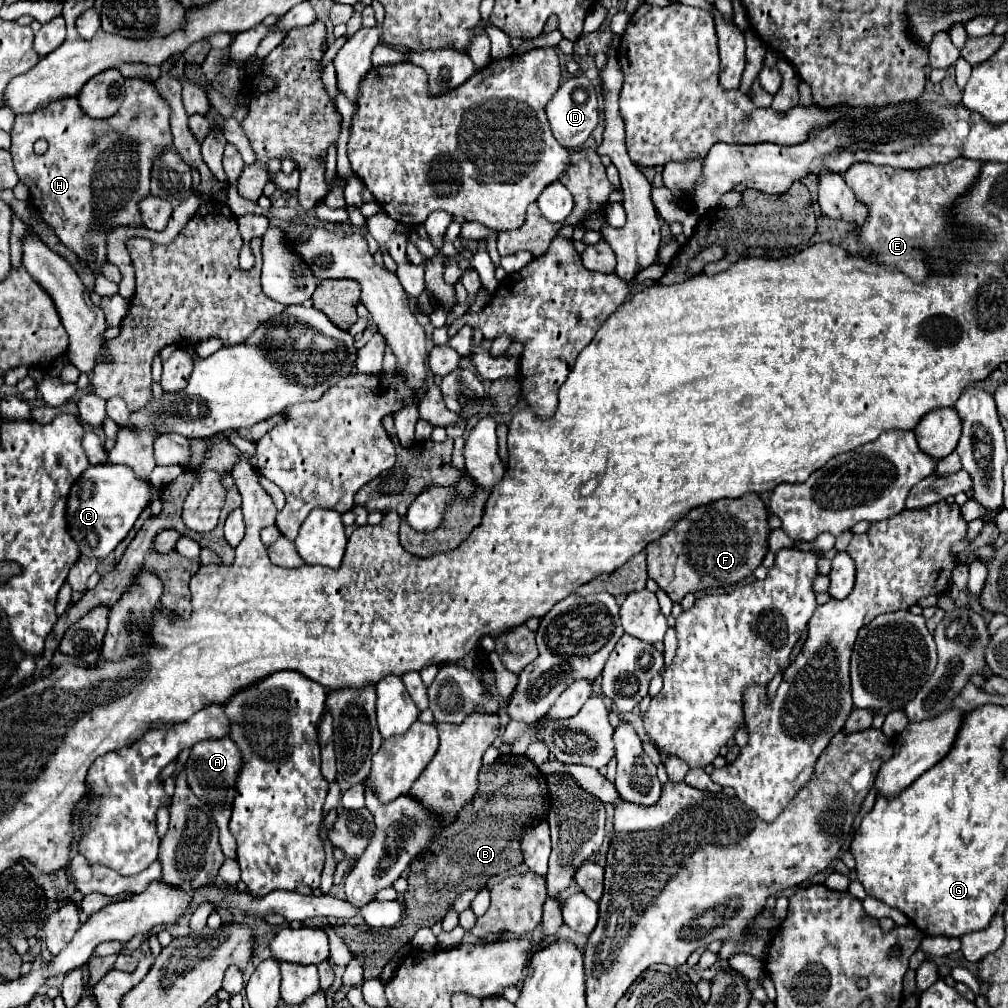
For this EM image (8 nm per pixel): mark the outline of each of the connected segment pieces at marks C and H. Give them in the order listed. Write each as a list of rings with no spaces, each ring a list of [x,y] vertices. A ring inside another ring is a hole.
[[[90,465],[72,485],[70,495],[68,495],[68,505],[66,505],[66,521],[68,521],[68,531],[72,539],[80,547],[80,555],[84,557],[94,557],[94,559],[104,559],[108,553],[114,551],[114,547],[128,535],[132,529],[134,521],[138,519],[140,511],[150,503],[152,497],[156,497],[158,491],[144,479],[134,477],[132,469],[126,465]]]
[[[126,79],[126,99],[116,115],[110,119],[90,119],[78,105],[76,97],[60,99],[50,103],[46,109],[18,115],[12,127],[12,159],[16,175],[20,183],[30,189],[30,205],[42,215],[44,223],[56,233],[56,237],[82,261],[94,257],[94,265],[98,273],[102,273],[106,257],[106,239],[108,233],[120,225],[142,225],[140,201],[150,195],[150,173],[154,161],[162,157],[162,153],[172,147],[170,135],[170,105],[164,103],[162,95],[154,83],[144,79]],[[36,139],[48,141],[48,151],[44,155],[36,155],[32,145]]]

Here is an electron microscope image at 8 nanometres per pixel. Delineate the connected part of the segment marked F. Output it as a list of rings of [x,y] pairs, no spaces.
[[[756,493],[692,509],[672,531],[648,543],[648,577],[654,579],[674,603],[680,603],[686,593],[738,583],[750,575],[768,553],[766,537],[770,527],[766,519],[766,507]]]

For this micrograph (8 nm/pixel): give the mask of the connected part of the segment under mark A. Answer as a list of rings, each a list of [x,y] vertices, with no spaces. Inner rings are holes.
[[[222,737],[222,739],[206,739],[202,743],[196,743],[192,747],[192,753],[190,753],[190,761],[192,765],[188,765],[188,783],[194,791],[194,795],[198,795],[198,799],[202,799],[214,819],[216,819],[216,825],[218,825],[218,831],[220,831],[220,845],[222,845],[222,853],[226,857],[236,857],[236,841],[234,841],[234,835],[230,835],[230,829],[228,829],[228,821],[230,821],[230,813],[232,813],[232,799],[234,799],[234,781],[236,781],[236,775],[240,771],[240,765],[242,765],[242,759],[238,755],[238,749],[236,745],[228,739],[228,737]]]

